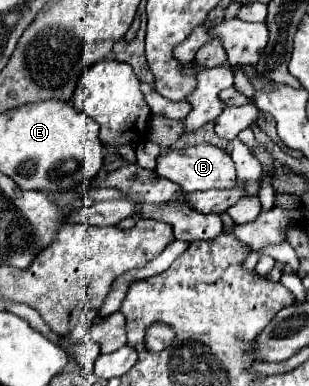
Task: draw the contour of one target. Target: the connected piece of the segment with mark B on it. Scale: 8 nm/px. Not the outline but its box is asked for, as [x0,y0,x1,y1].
[156,144,236,192]

